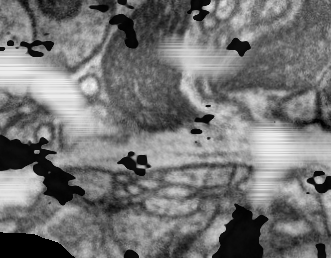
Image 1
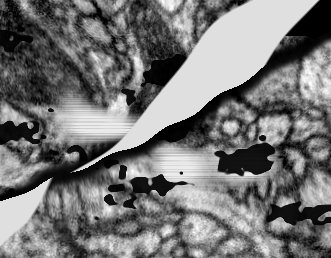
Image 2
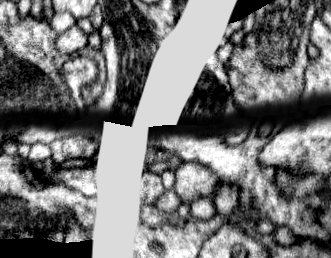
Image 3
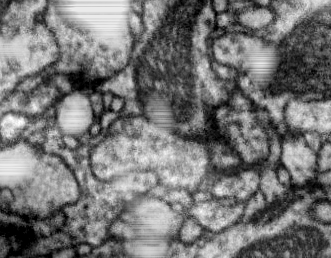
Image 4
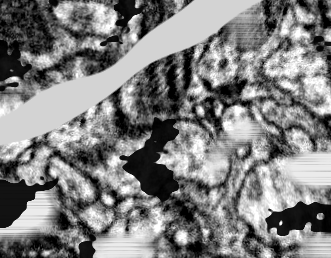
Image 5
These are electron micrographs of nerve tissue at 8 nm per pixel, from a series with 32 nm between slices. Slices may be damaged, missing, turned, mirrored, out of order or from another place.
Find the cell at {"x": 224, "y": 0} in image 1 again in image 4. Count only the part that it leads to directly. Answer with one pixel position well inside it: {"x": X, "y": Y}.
{"x": 252, "y": 19}

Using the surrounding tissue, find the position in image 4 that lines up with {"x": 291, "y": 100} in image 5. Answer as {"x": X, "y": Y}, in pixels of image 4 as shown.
{"x": 16, "y": 86}

